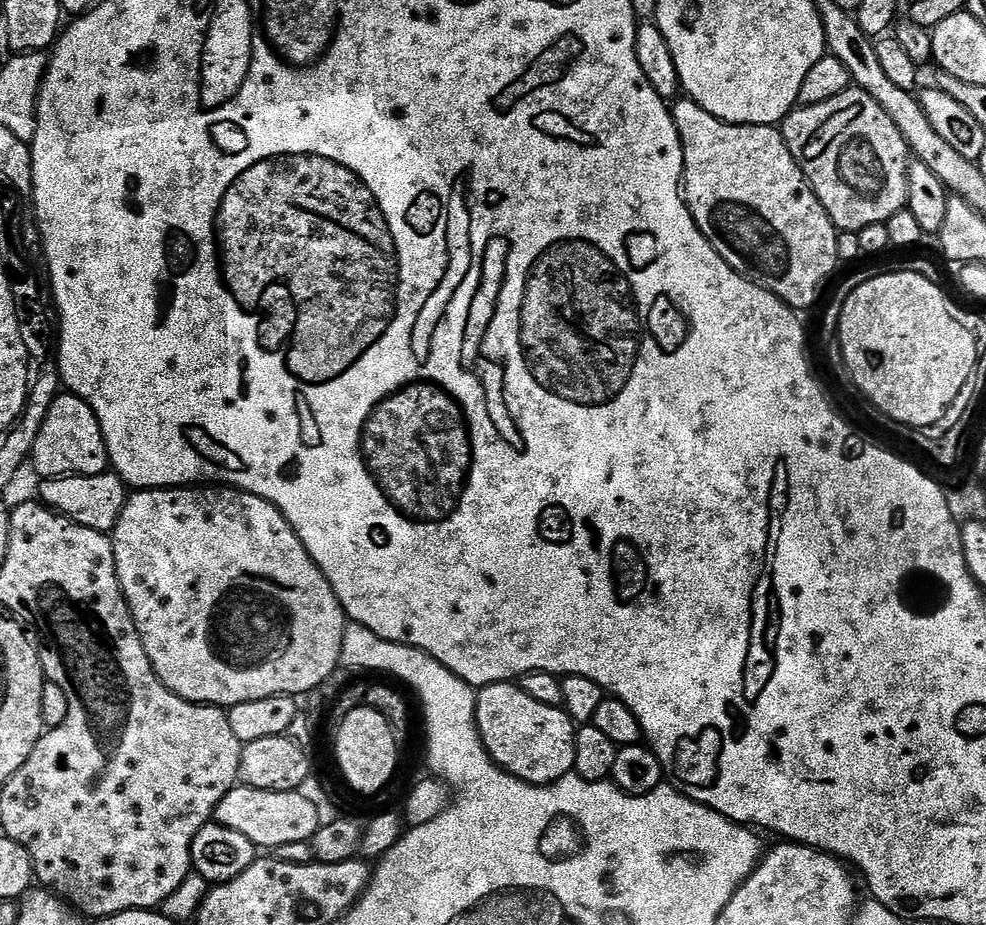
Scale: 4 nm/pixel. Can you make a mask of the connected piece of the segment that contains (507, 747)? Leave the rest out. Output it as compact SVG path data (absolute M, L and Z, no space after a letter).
M515 683L487 684L476 692L476 728L492 761L527 784L552 784L574 769L577 725L563 707L542 706Z

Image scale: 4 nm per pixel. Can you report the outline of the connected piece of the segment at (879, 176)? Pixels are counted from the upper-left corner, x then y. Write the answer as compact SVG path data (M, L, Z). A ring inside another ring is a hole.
M850 86L842 94L838 94L838 98L830 98L830 102L822 102L809 108L803 106L797 107L784 117L782 131L784 133L784 141L788 143L790 154L804 171L804 176L808 179L808 184L812 188L813 194L820 199L822 206L826 210L826 214L832 219L837 229L844 231L845 228L846 231L856 234L859 233L860 229L871 224L883 224L891 221L891 216L896 216L900 211L902 213L905 211L908 203L908 166L910 163L908 143L902 138L898 126L894 126L890 114L886 114L886 110L882 110L882 106L878 106L878 102L874 102L874 98L870 98L870 94L866 94L861 88Z

